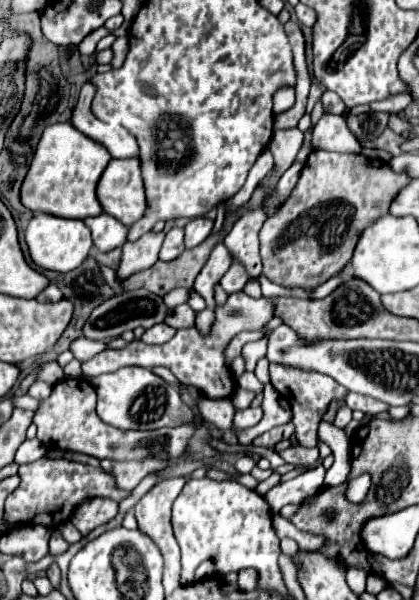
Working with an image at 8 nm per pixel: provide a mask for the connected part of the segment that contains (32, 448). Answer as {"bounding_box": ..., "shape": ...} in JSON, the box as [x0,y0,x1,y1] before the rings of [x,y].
{"bounding_box":[16,439,46,465],"shape":[[[26,439],[16,453],[16,463],[24,465],[30,461],[36,461],[38,457],[44,457],[44,453],[46,453],[46,447],[38,439]]]}

